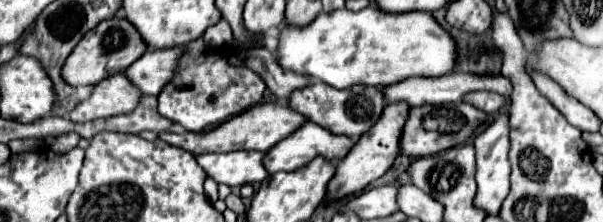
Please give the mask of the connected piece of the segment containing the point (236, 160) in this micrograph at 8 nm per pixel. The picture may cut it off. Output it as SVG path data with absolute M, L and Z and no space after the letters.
M230 151L222 155L196 155L198 165L204 169L208 177L216 183L224 183L228 187L242 187L246 183L260 183L268 177L262 165L264 153L250 151Z

